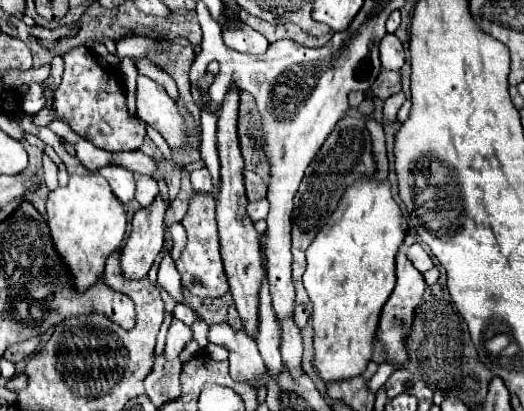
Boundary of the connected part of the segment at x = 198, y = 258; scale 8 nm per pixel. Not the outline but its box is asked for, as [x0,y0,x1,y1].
[175,194,227,298]

